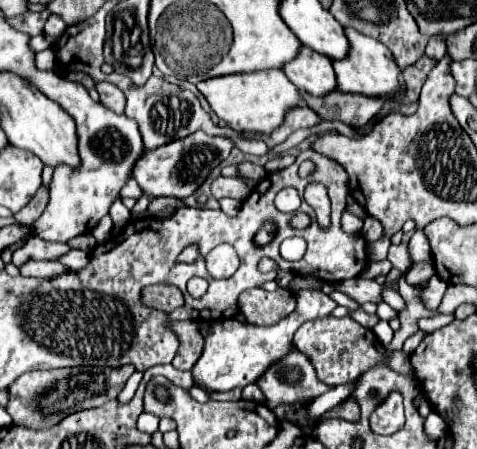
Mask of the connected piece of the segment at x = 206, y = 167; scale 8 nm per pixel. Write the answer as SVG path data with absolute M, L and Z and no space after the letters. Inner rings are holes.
M203 131L191 133L183 139L175 139L171 143L165 143L155 149L145 149L143 155L133 165L133 179L139 183L143 193L149 197L179 197L185 199L193 195L203 181L209 177L209 173L229 157L229 151L233 149L233 143L221 137L205 135Z

